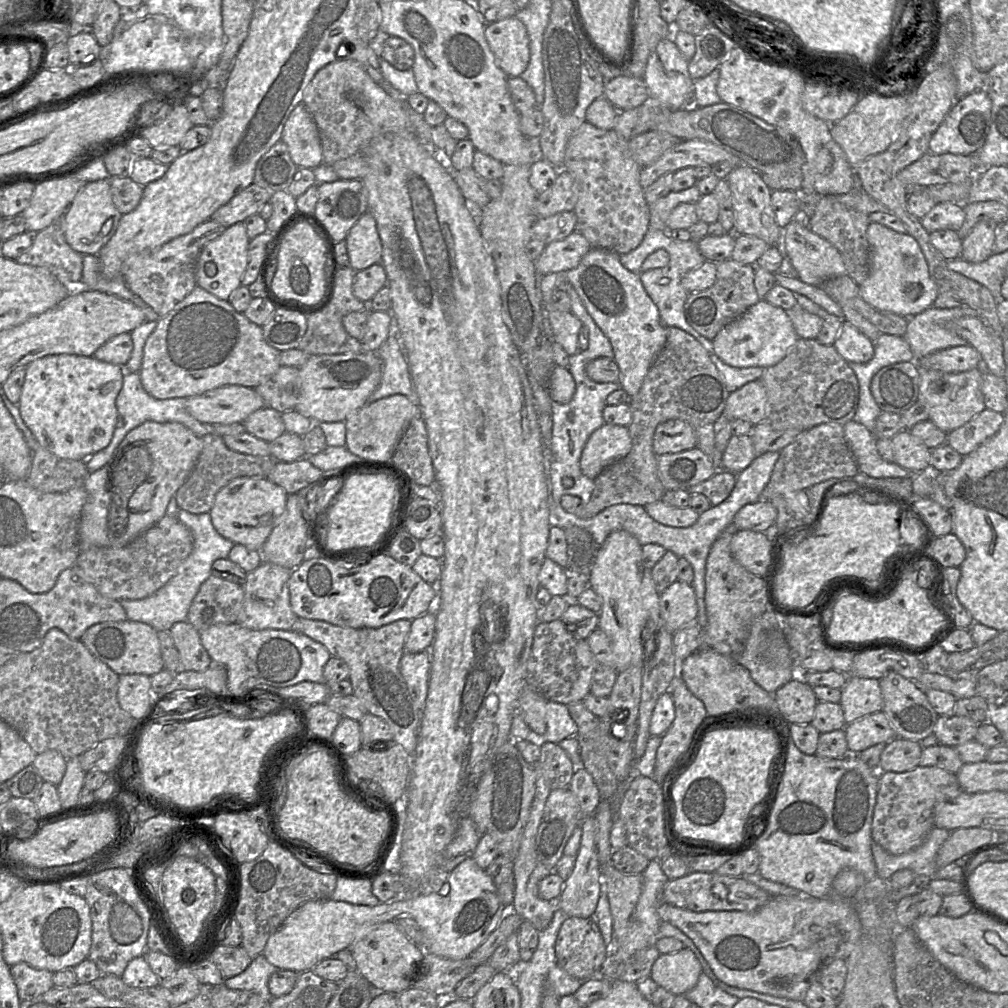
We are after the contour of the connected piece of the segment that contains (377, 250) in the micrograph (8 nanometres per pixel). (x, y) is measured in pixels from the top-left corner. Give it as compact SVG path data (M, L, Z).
M367 211L350 228L346 236L350 267L364 270L382 261L382 243L373 215Z

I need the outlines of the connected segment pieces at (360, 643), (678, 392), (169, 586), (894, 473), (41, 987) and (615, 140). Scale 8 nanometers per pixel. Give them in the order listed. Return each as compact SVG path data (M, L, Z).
M298 618L291 631L324 645L331 656L347 663L353 694L361 700L367 713L380 717L389 725L394 734L392 744L401 745L413 756L418 743L422 713L415 707L400 672L400 661L411 621L397 620L380 628L342 628L320 620Z
M677 327L667 328L667 340L663 349L651 365L639 392L630 399L630 452L606 467L595 478L595 488L586 506L579 497L566 494L561 498L562 508L580 518L588 519L615 504L646 506L660 500L666 489L659 478L658 456L653 450L653 437L656 427L671 419L680 419L692 426L697 437L696 447L720 469L722 453L715 446L714 424L722 415L729 394L709 352L684 330Z
M175 497L171 498L166 514L178 517L189 528L194 538L192 553L182 563L177 574L154 594L139 600L123 599L120 601L126 612L126 620L148 624L156 631L169 631L175 623L187 621L192 601L201 585L211 576L213 563L218 559L227 559L235 545L217 532L209 513L192 514L181 510Z
M851 420L843 425L843 431L845 439L856 460L859 472L873 478L910 477L912 479L914 478L915 474L920 473L912 472L899 466L895 462L887 462L882 459L876 447L876 442L878 439L864 425Z
M25 962L11 966L10 973L16 985L20 1001L36 998L54 986L52 972L35 969Z
M586 121L570 137L562 169L570 173L575 184L576 230L588 240L592 249L612 251L618 255L636 249L649 229L650 213L640 185L642 167L632 158L629 141L619 136L615 129L603 130Z

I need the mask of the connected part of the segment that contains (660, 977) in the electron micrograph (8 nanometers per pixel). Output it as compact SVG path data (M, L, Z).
M688 948L671 954L661 954L654 962L650 978L674 996L684 995L698 982L702 967Z

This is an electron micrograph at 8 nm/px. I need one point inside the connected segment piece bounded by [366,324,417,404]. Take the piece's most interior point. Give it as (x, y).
(395, 379)

